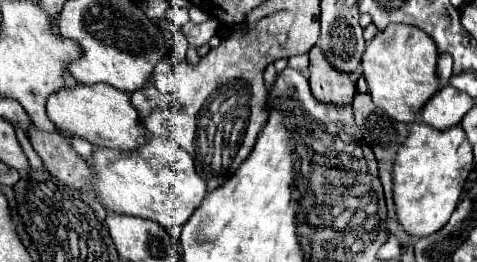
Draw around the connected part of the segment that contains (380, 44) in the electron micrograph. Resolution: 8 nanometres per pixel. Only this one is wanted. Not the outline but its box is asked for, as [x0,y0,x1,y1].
[362,25,440,123]

